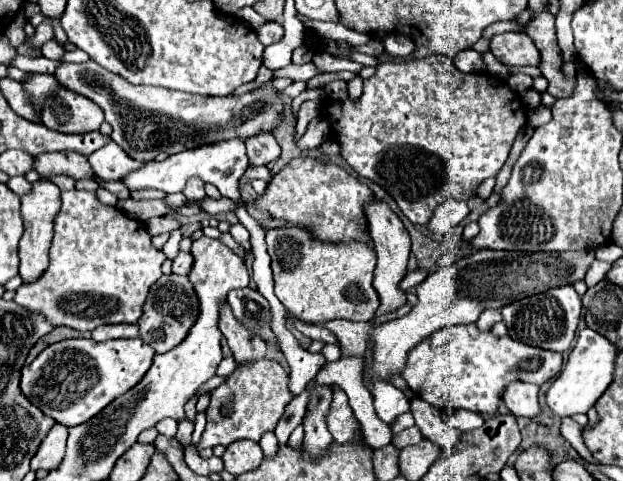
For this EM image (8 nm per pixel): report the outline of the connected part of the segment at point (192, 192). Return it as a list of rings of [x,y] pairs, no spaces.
[[[190,178],[190,182],[186,182],[182,194],[184,194],[188,200],[202,200],[202,198],[206,198],[204,182],[202,182],[200,178]]]

